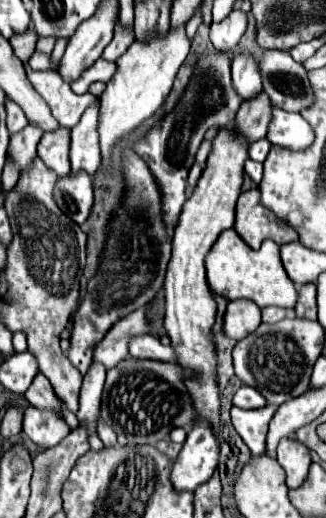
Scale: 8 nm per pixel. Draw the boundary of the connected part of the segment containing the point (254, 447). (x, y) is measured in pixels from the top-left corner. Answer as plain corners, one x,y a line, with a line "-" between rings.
267,404
265,408
257,410
241,410
231,408
231,422
237,434
243,438
243,442
249,446
253,456
265,454
265,438
267,438
267,426
275,414
275,406

